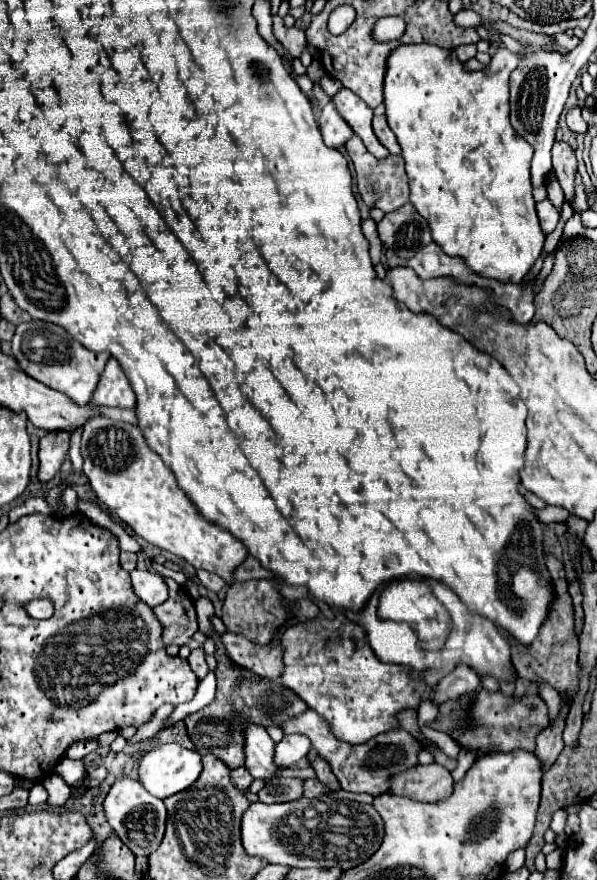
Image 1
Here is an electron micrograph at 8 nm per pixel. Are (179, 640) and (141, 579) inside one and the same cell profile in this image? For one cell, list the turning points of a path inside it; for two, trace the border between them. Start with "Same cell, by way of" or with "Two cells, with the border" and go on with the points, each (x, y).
Two cells, with the border (153, 609), (156, 606), (159, 606), (160, 604), (166, 602), (166, 600), (169, 598), (169, 588), (167, 587), (165, 578)

